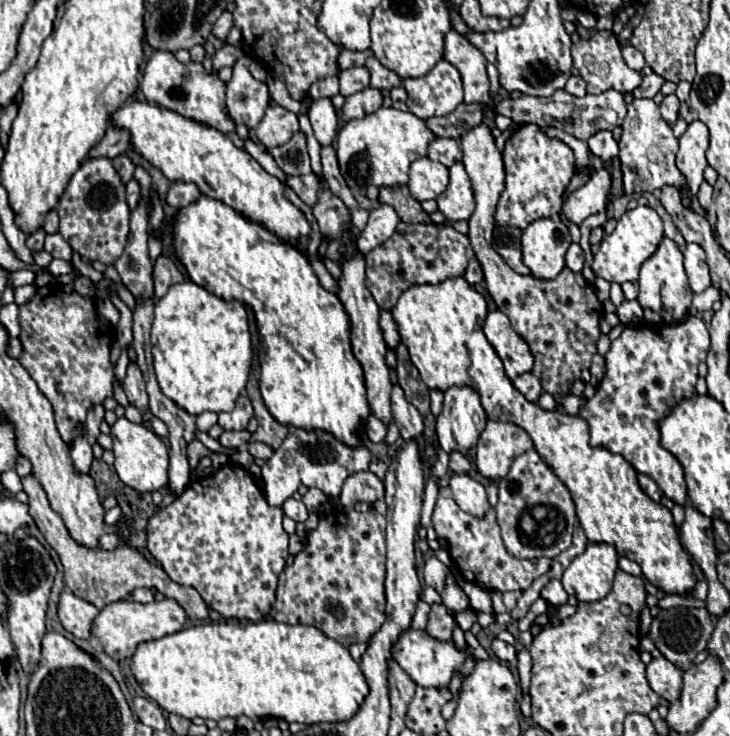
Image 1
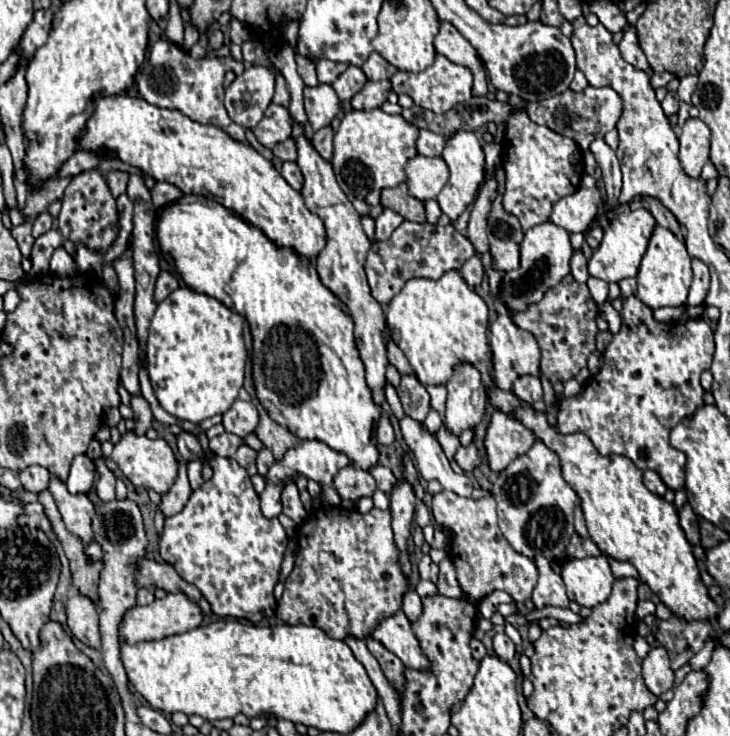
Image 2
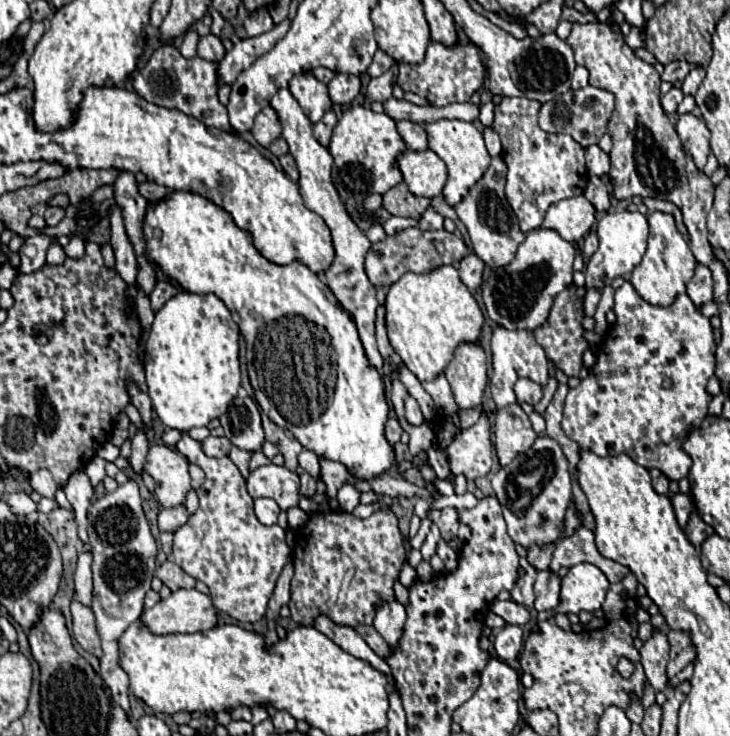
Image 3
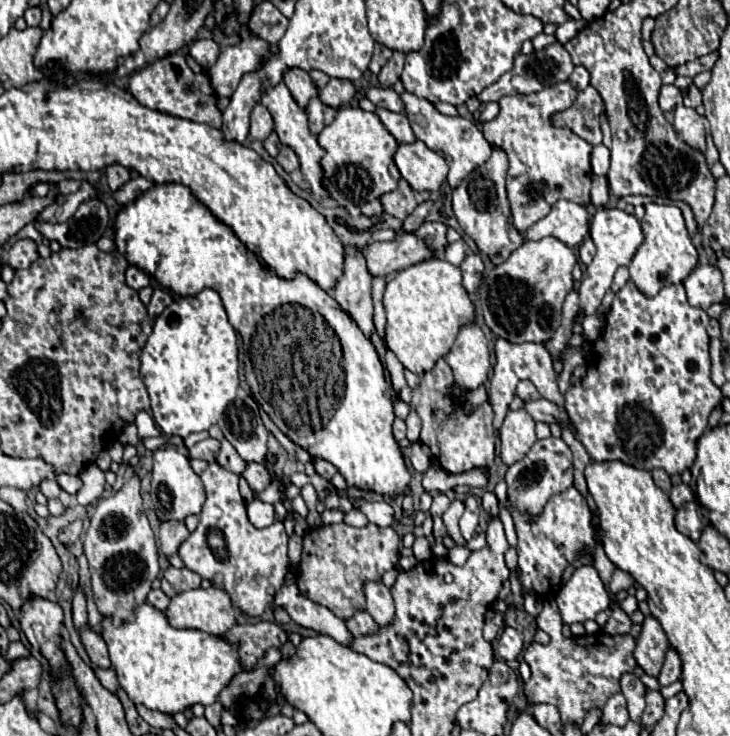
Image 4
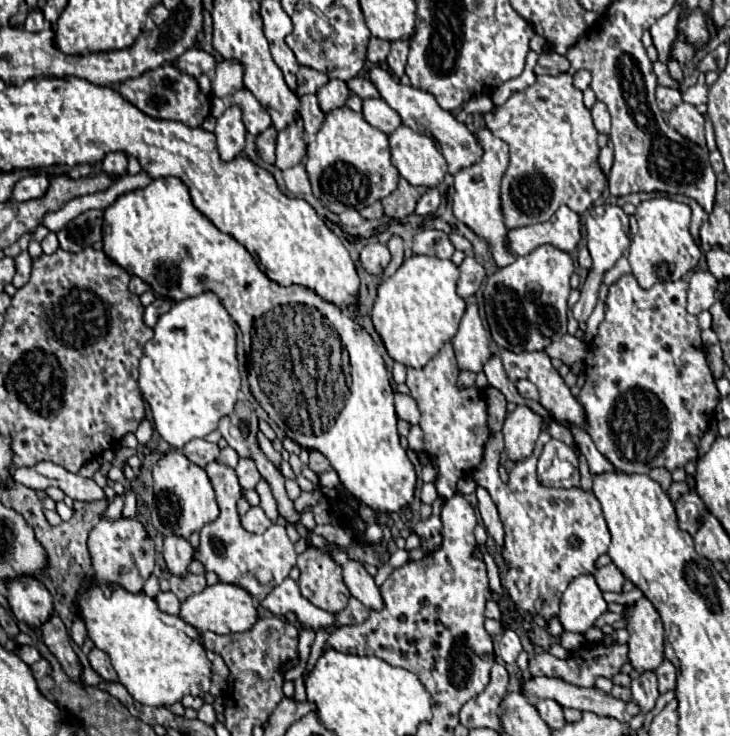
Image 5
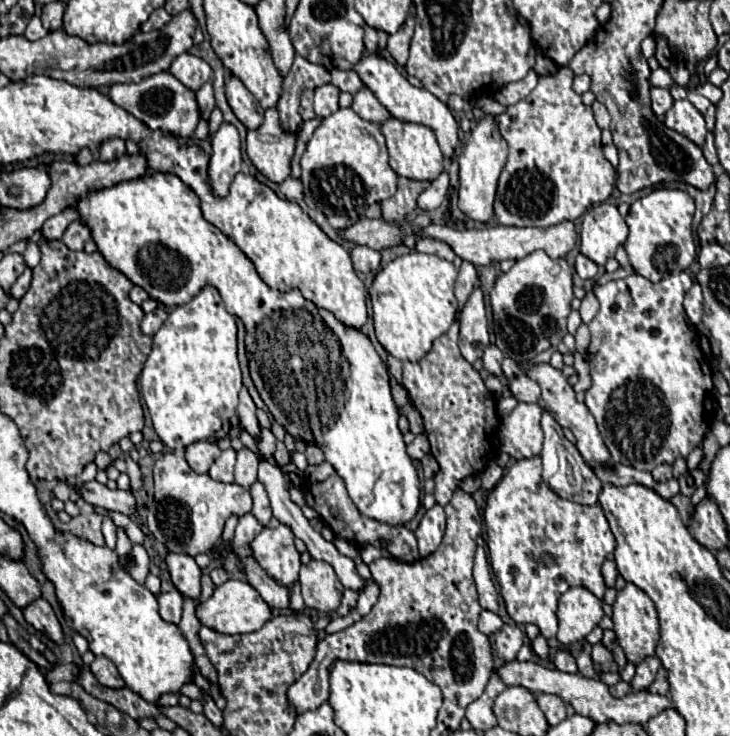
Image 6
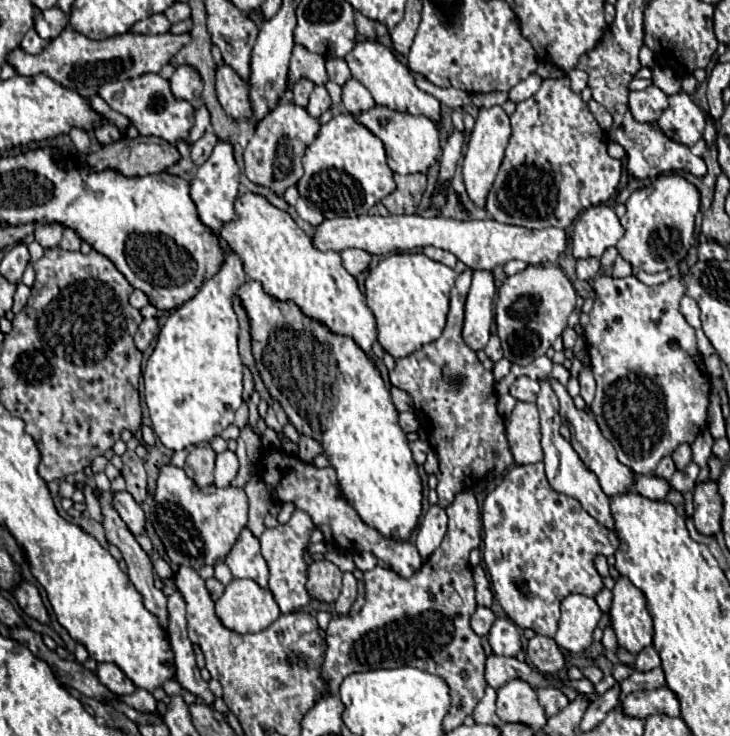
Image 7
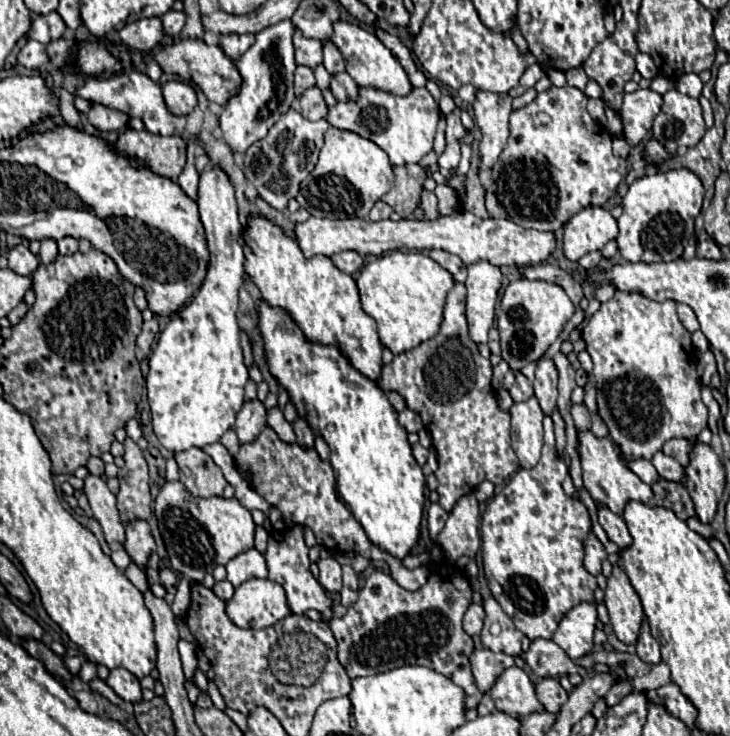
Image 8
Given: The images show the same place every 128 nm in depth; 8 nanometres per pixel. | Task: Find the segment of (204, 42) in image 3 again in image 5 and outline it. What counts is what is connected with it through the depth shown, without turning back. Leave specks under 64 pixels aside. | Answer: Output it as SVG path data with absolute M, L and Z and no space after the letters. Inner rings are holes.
M190 48L190 50L186 50L186 52L176 60L176 66L178 66L180 72L184 72L184 74L188 74L188 76L192 76L192 78L198 78L200 74L208 74L208 72L216 66L216 62L214 62L214 58L212 58L210 54L206 54L204 50L200 50L200 48Z

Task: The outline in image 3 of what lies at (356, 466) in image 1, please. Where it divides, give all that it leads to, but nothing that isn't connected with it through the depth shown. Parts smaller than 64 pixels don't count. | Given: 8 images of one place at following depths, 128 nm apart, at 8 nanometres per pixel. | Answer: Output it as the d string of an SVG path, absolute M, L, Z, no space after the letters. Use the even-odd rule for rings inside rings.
M256 498L254 500L254 512L256 512L256 518L266 524L266 526L272 526L276 524L276 518L278 518L278 504L270 498Z

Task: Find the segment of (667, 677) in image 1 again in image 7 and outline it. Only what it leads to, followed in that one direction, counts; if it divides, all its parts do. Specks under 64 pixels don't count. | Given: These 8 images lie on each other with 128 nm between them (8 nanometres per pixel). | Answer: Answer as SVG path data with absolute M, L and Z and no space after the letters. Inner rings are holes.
M626 576L616 580L612 590L614 600L610 608L612 628L618 636L618 644L632 654L652 644L652 618L646 610L646 598Z

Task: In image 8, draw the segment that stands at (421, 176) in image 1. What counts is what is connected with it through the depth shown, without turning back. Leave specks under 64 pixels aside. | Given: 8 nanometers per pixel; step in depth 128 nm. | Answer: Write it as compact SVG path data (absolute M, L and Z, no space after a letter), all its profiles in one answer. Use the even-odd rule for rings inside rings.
M360 86L358 98L350 102L336 102L336 106L330 106L326 120L338 130L348 130L372 140L388 154L392 164L402 166L420 162L432 150L438 126L438 104L426 88L414 88L406 96L396 96L386 90Z

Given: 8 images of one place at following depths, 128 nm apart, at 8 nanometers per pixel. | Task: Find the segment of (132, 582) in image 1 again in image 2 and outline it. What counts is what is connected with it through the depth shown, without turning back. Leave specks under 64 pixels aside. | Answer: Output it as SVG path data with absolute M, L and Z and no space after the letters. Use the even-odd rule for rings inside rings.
M48 490L40 492L40 502L46 506L46 514L50 516L52 520L52 528L56 532L56 536L62 540L62 546L64 546L64 552L70 560L70 568L72 568L72 580L74 580L74 586L90 600L94 600L94 592L96 592L96 582L98 582L98 568L102 568L102 562L94 562L94 564L88 564L86 562L86 556L84 556L84 550L82 550L82 544L80 540L72 538L70 532L64 528L62 524L62 516L56 508L56 502L52 498L52 494ZM142 560L142 568L138 570L138 586L150 586L154 584L156 588L164 588L166 592L184 592L186 596L190 596L190 600L198 602L200 600L200 590L182 580L180 574L166 562L154 562L154 560Z

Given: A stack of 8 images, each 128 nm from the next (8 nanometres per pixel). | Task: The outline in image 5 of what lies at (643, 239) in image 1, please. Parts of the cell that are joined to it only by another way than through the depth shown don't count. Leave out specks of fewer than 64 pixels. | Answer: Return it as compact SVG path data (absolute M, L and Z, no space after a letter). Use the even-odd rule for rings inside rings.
M598 204L586 216L586 246L594 260L592 274L602 276L630 246L628 216L620 206ZM582 288L582 290L580 290L580 300L578 300L578 304L574 306L574 310L572 310L574 318L576 318L578 322L586 322L588 316L592 314L596 302L598 302L598 288Z

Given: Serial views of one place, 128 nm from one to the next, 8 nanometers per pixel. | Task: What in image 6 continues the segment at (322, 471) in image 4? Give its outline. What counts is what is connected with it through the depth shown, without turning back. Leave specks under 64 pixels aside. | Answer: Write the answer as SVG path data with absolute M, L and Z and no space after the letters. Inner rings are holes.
M308 444L304 454L306 454L308 464L320 464L320 462L324 462L324 454L322 454L322 450L316 444Z

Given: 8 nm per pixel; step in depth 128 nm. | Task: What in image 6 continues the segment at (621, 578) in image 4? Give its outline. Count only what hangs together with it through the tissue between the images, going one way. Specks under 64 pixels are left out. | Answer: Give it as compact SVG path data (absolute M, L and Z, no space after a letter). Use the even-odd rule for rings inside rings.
M606 560L606 562L604 562L604 566L602 566L602 576L604 576L604 582L606 582L606 586L614 586L614 582L616 582L616 576L618 576L616 564L614 564L614 562L610 562L610 560Z

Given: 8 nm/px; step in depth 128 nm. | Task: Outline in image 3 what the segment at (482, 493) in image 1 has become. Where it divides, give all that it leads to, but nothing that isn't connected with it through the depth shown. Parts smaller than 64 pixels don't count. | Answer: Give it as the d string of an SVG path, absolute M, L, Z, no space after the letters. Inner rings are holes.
M432 446L428 450L428 464L434 468L434 472L438 474L438 478L452 476L452 472L450 472L450 468L446 464L446 456L444 456L444 452L442 452L440 446Z

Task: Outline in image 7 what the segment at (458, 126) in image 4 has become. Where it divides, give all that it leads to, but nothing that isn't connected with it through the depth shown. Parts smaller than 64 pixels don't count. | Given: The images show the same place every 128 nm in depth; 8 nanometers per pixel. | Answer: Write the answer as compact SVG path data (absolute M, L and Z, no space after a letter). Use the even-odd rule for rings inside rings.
M358 40L356 46L346 54L346 64L352 72L352 78L356 78L360 84L364 84L368 88L368 92L372 94L372 98L376 100L376 104L400 110L400 112L410 112L410 114L424 114L430 120L438 120L440 118L440 102L422 92L412 78L412 72L408 70L408 66L404 66L396 54L386 48L384 44L376 42L376 40Z

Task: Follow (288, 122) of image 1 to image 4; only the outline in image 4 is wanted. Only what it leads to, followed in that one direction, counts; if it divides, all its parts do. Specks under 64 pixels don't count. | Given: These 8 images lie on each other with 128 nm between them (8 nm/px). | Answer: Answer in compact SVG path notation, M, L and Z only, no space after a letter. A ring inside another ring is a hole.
M256 104L250 112L250 136L254 140L264 140L272 130L274 130L274 122L270 112L262 104Z

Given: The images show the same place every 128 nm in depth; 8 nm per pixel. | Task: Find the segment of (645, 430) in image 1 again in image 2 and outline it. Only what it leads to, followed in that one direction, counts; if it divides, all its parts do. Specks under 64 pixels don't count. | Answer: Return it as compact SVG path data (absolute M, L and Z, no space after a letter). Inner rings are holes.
M626 296L622 298L622 310L620 310L620 316L622 316L622 328L618 334L614 334L612 342L606 346L604 350L604 364L600 366L600 372L594 374L586 384L584 384L584 390L570 396L570 398L562 398L560 402L560 414L558 414L558 430L562 434L586 434L592 444L596 446L596 450L600 454L622 454L622 456L628 456L638 468L642 470L654 470L662 476L664 484L672 490L678 490L684 486L684 466L686 466L686 454L680 452L680 450L674 450L668 442L670 438L670 430L674 426L678 426L684 418L692 418L696 414L698 408L704 406L704 388L700 386L700 374L704 370L710 370L710 364L712 364L712 356L714 356L714 334L712 334L712 328L704 322L704 318L690 318L686 322L658 322L654 318L654 310L650 310L646 304L642 304L636 296Z

